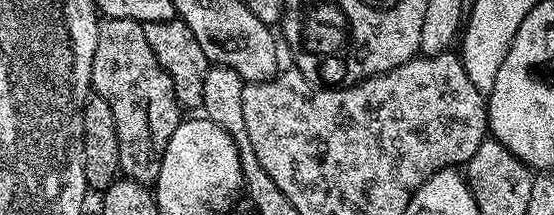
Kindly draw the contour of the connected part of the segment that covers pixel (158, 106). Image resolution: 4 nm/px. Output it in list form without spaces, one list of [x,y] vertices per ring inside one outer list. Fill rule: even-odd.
[[[108,17],[99,21],[90,85],[93,93],[108,100],[112,108],[116,140],[120,144],[119,171],[141,186],[153,187],[160,176],[164,148],[168,148],[172,132],[183,122],[184,110],[178,105],[168,72],[156,60],[156,52],[148,48],[142,23]]]

